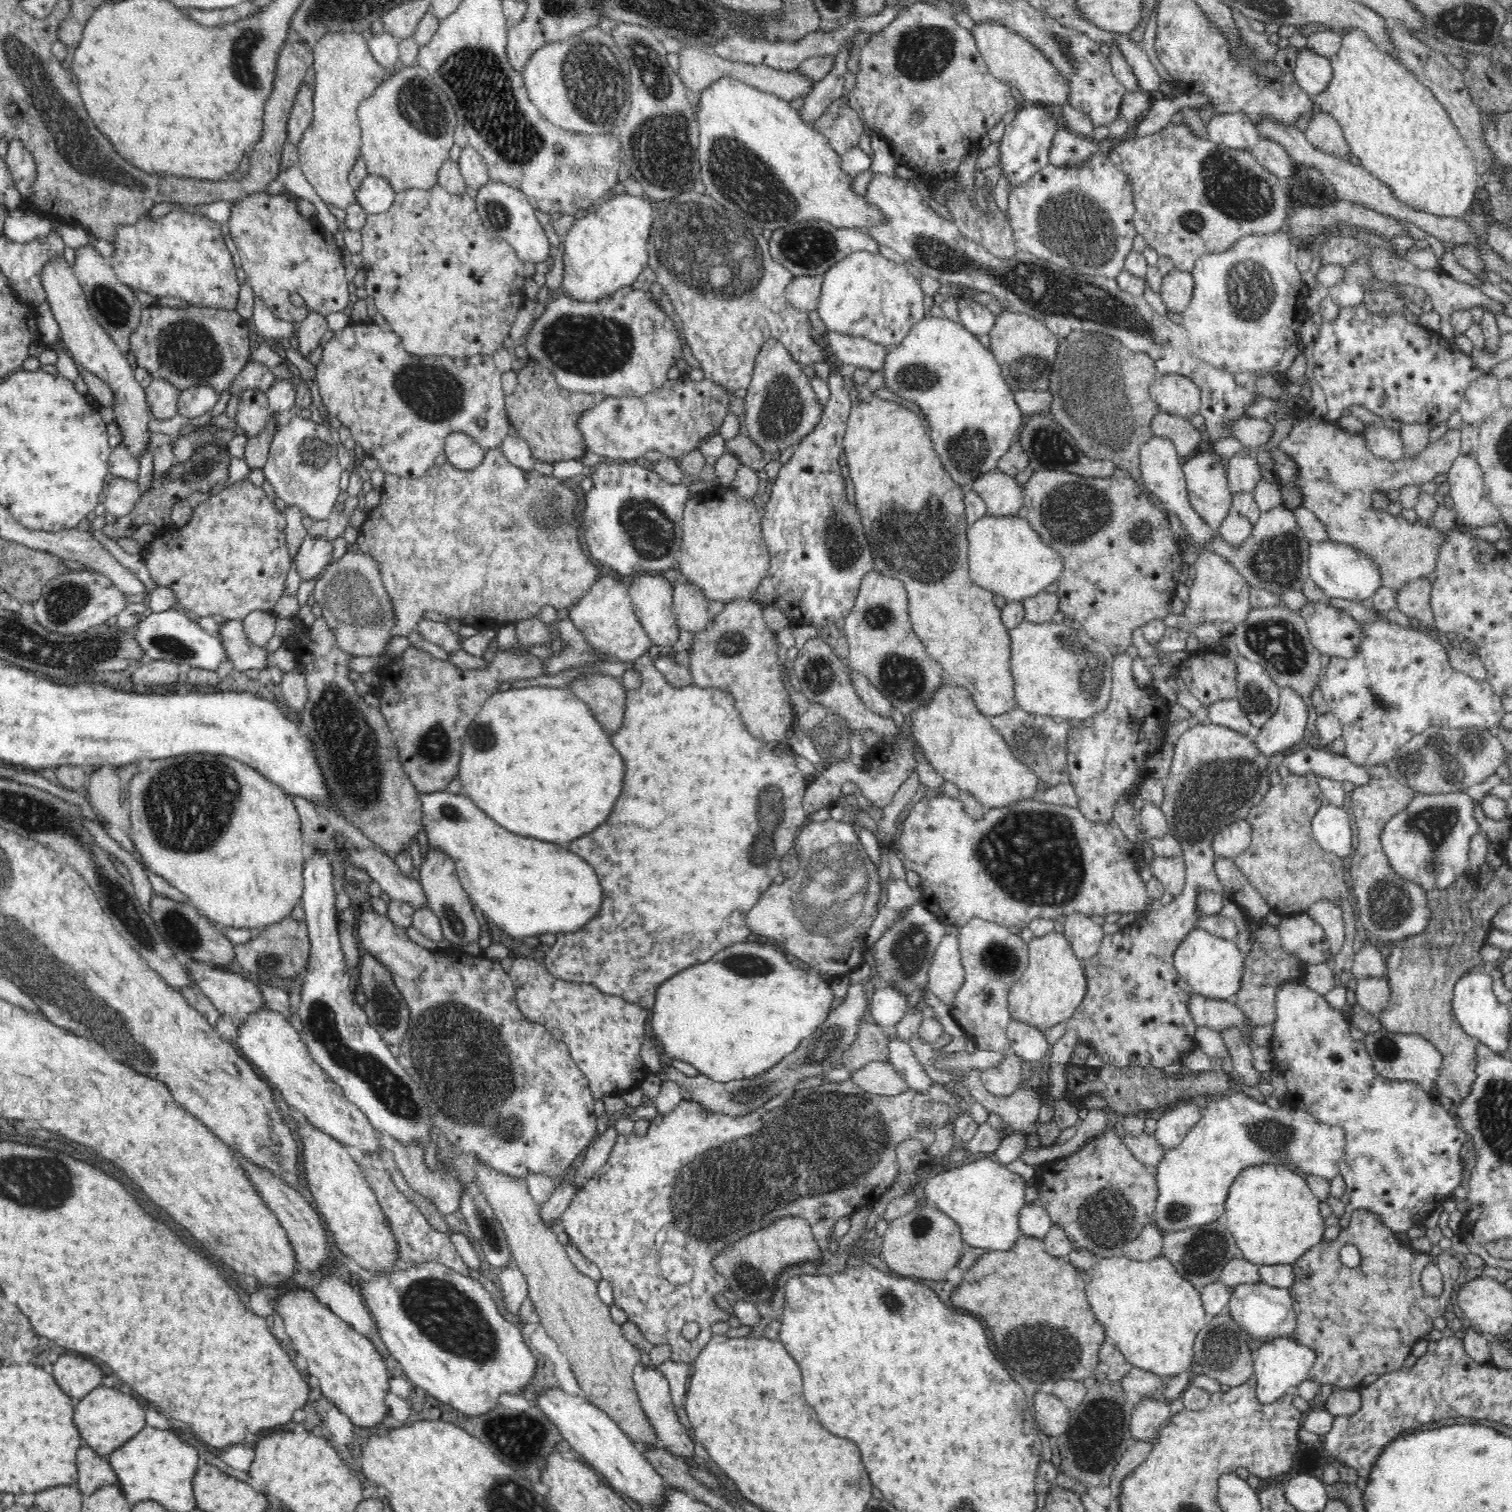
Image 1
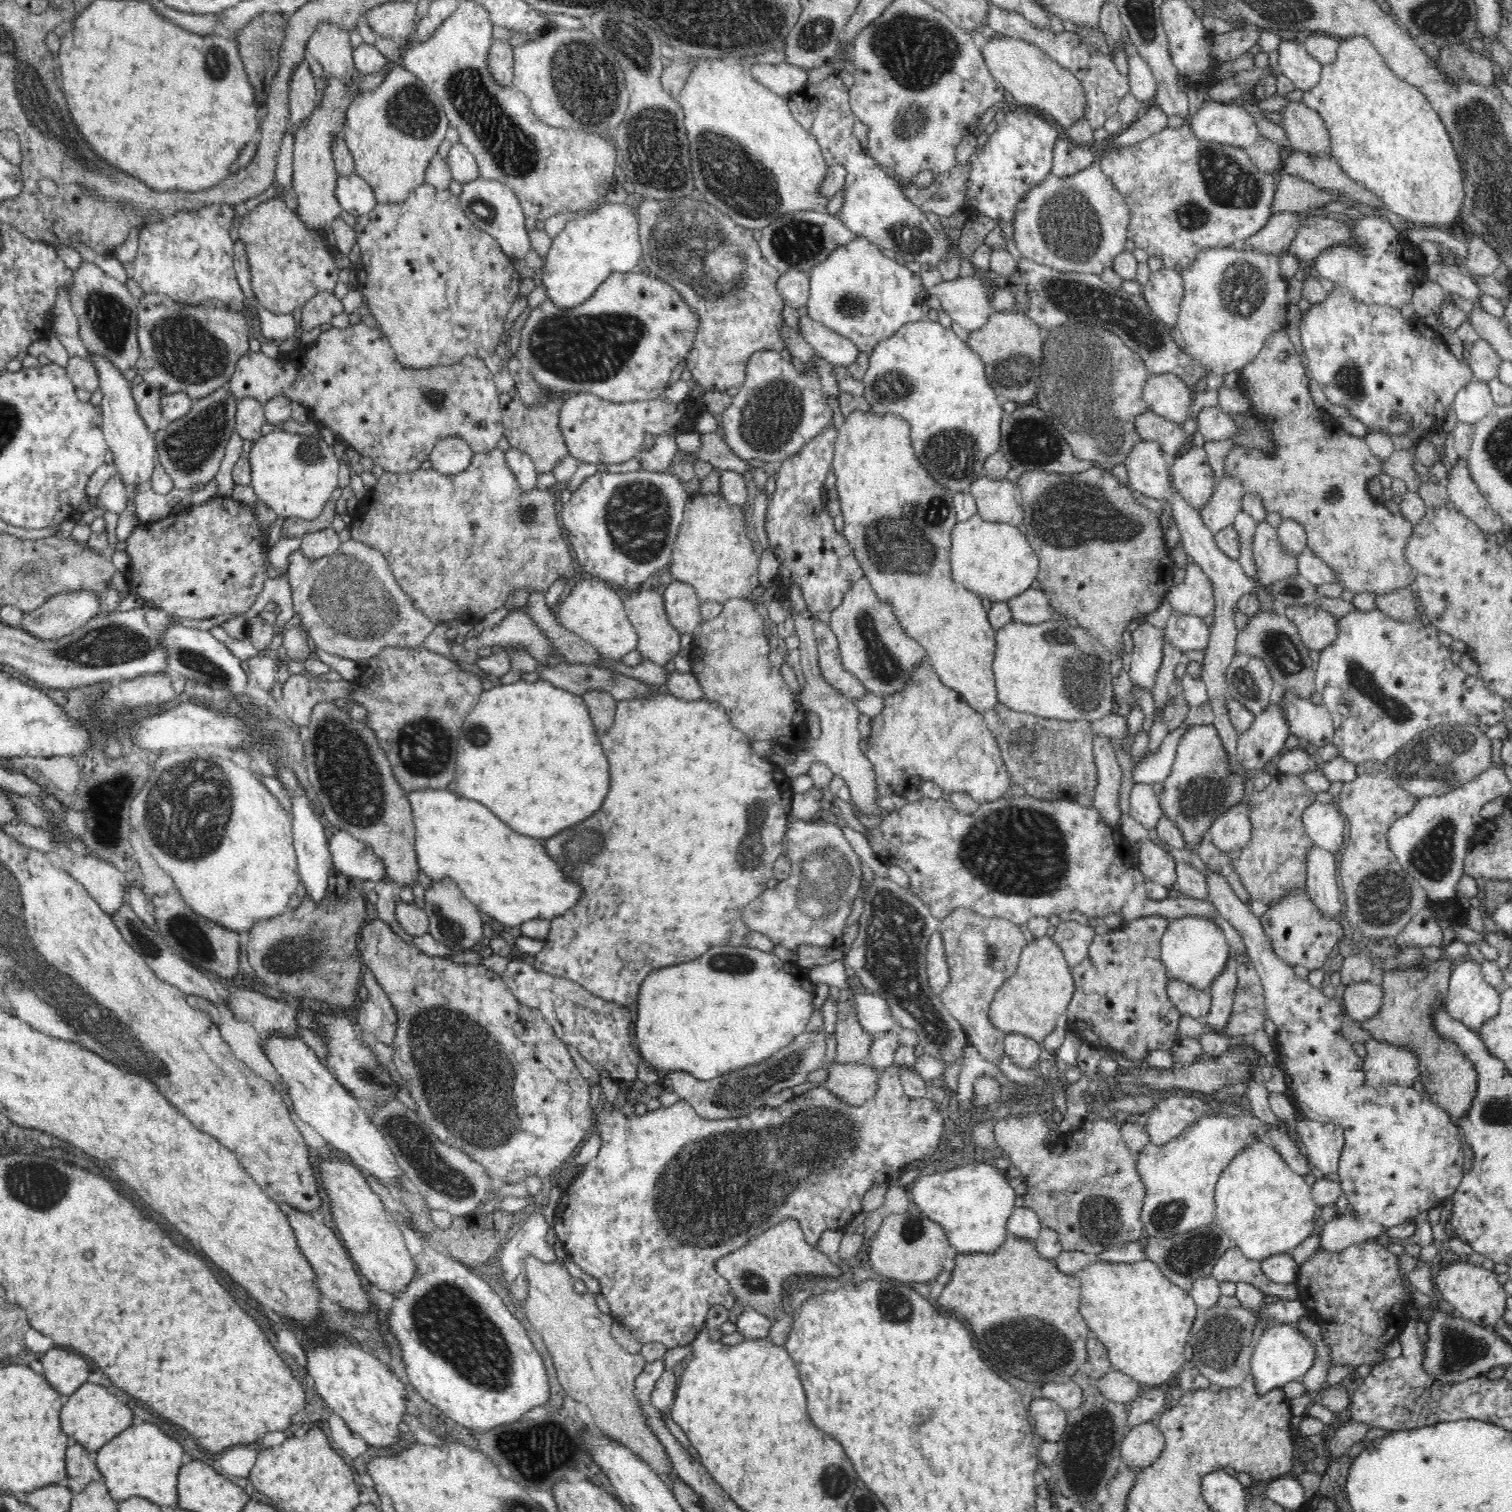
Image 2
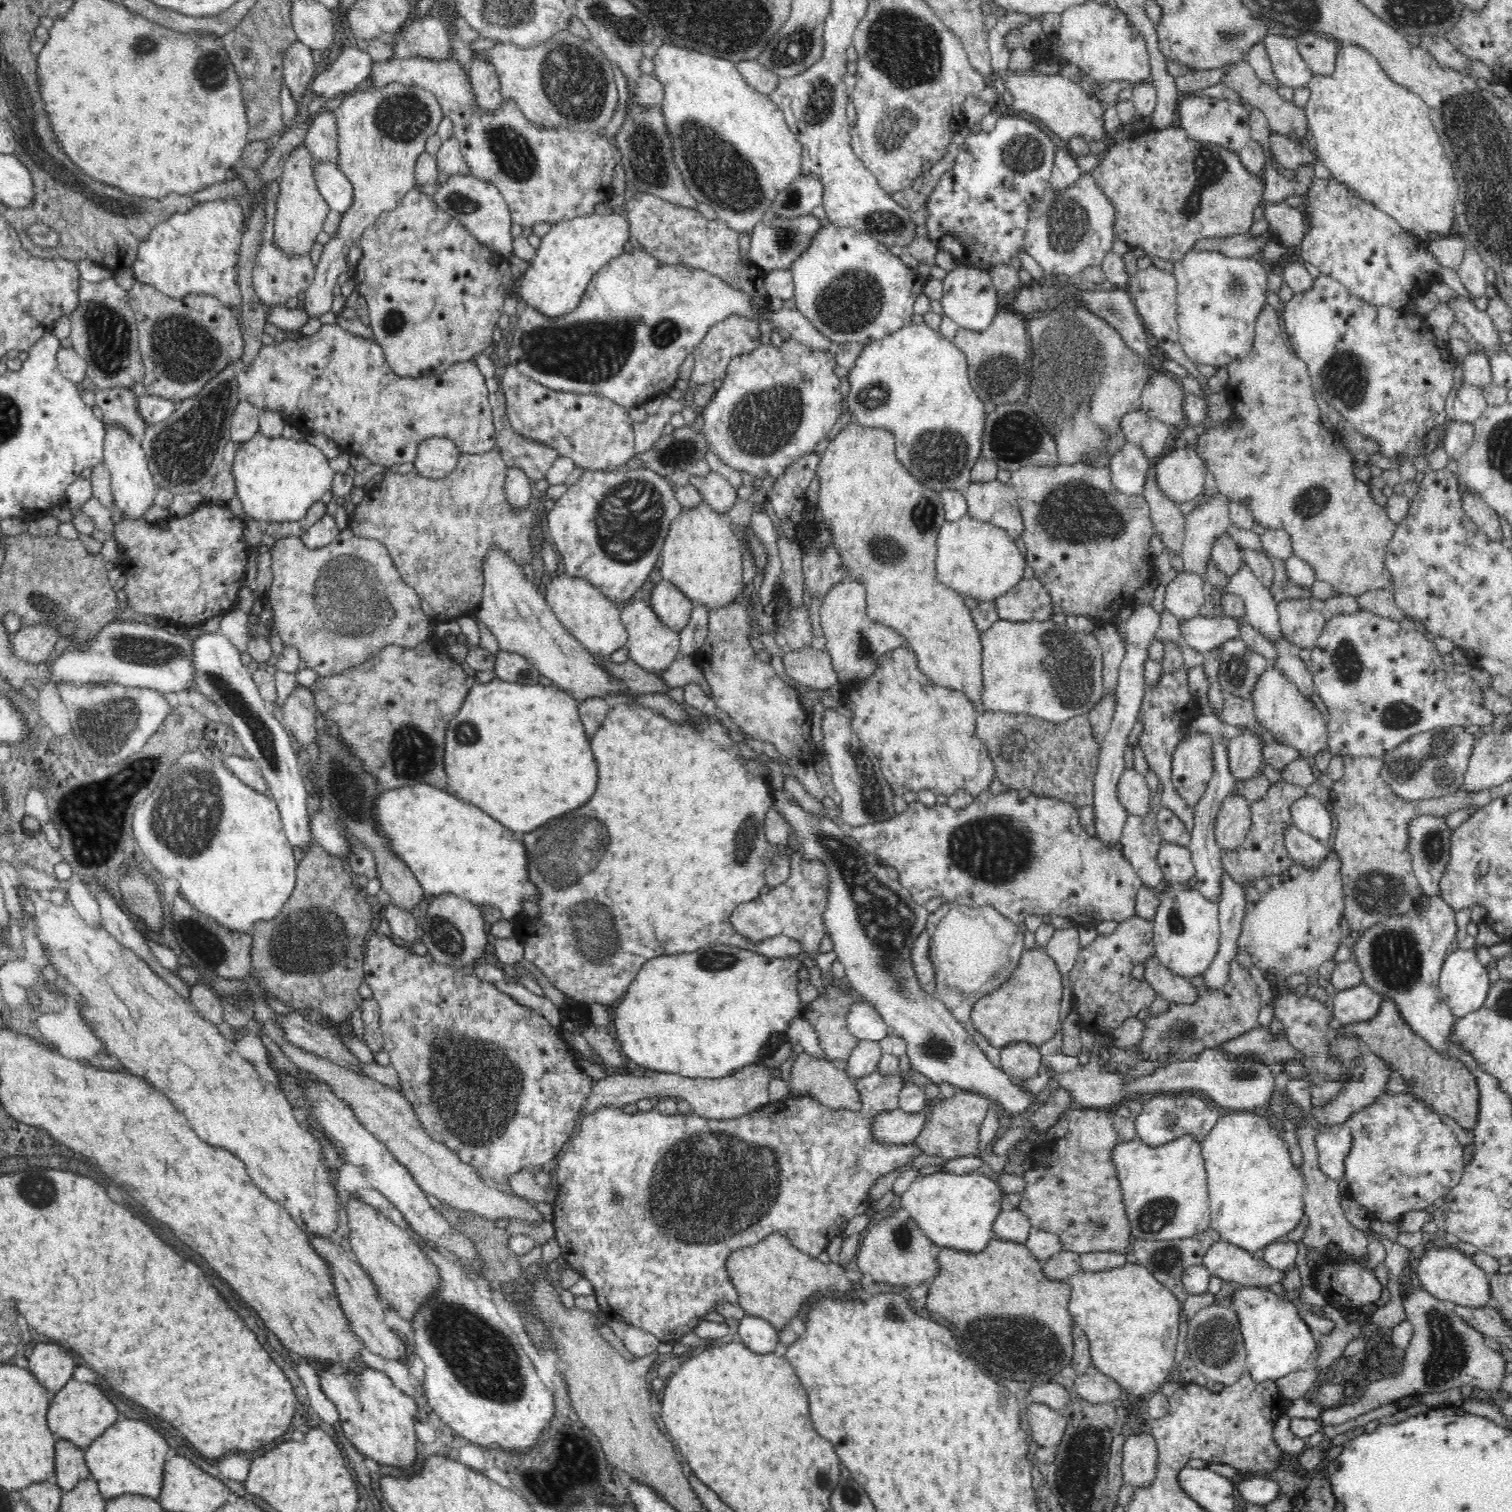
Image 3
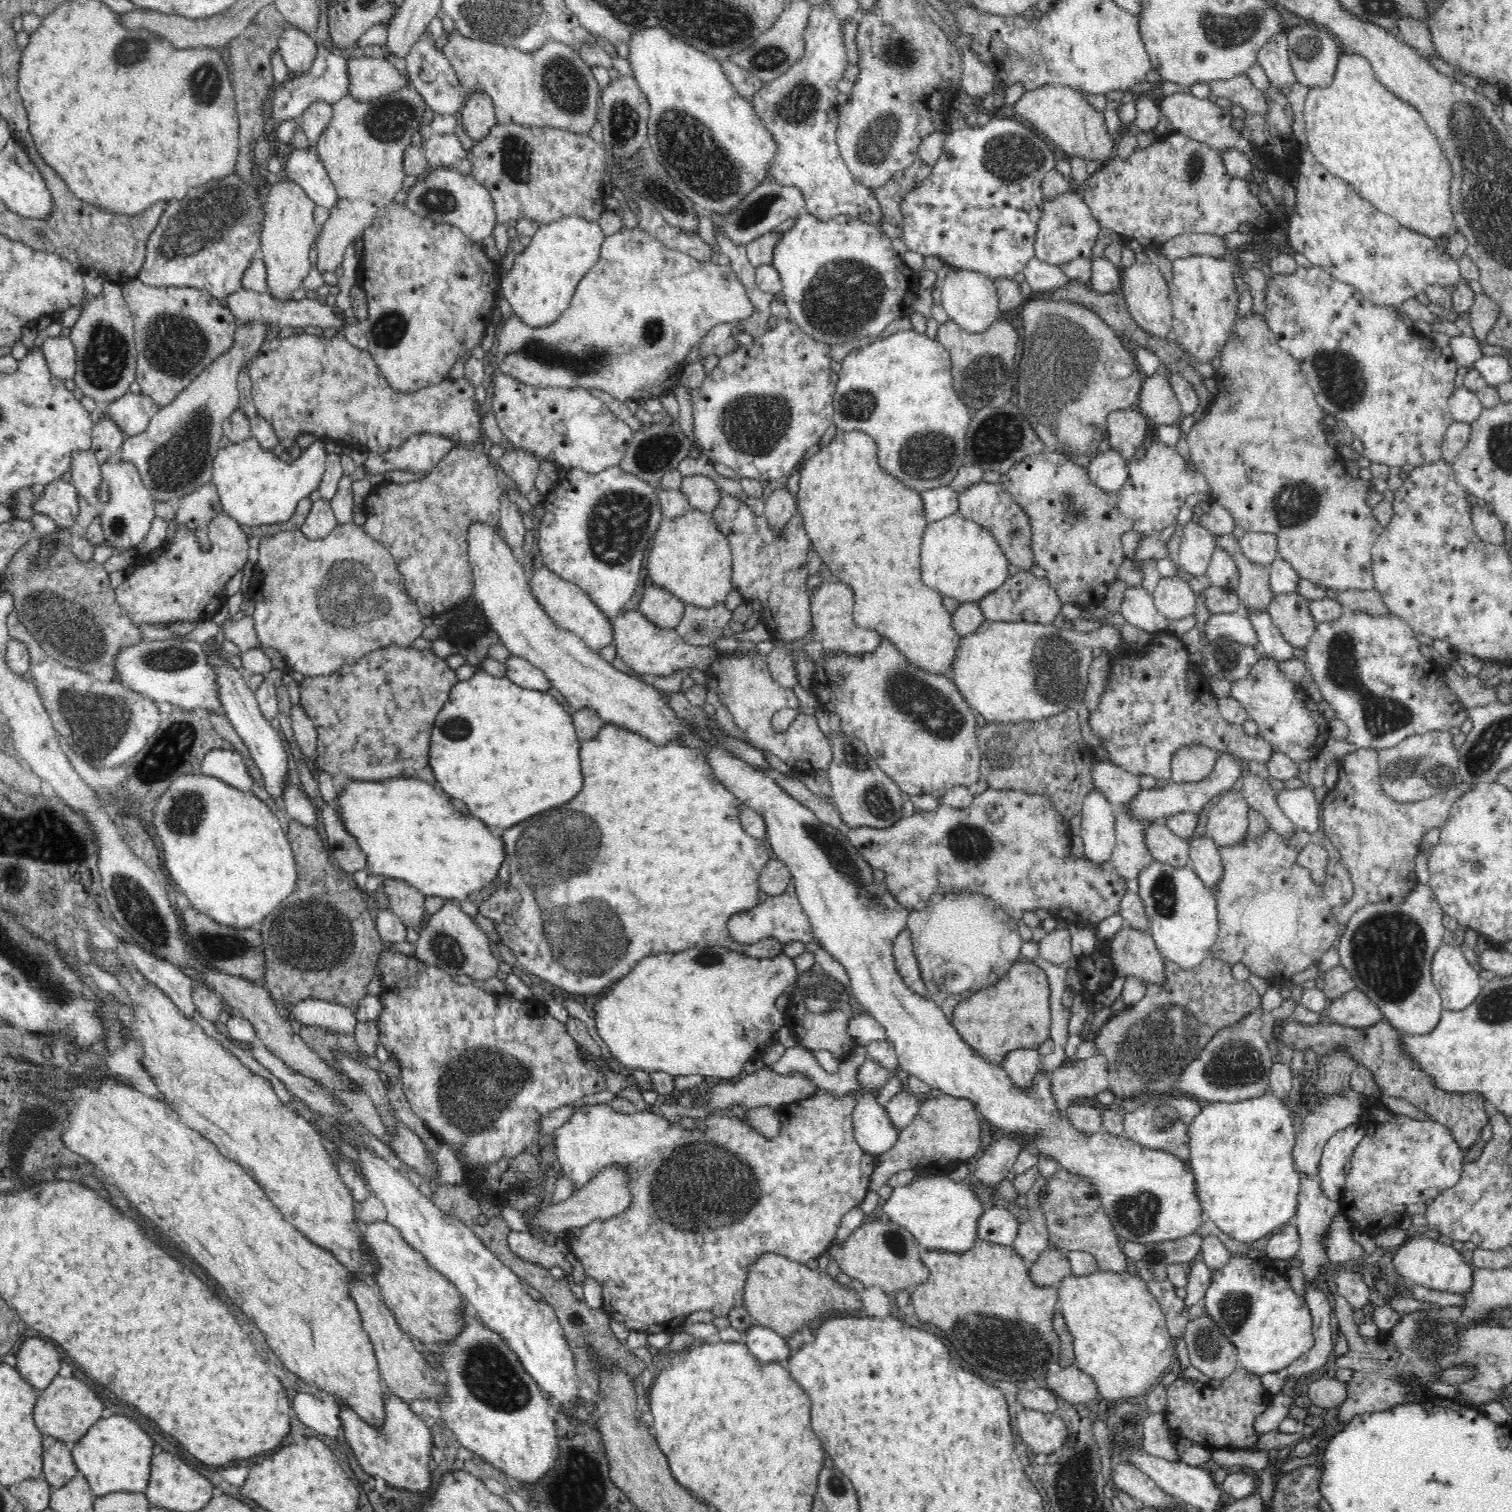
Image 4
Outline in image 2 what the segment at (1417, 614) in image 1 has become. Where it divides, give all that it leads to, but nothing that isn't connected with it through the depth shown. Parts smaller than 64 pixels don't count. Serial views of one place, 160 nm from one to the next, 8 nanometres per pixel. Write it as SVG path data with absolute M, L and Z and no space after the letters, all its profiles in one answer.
M1412 587L1400 588L1391 593L1376 596L1376 608L1399 621L1417 618L1416 600L1413 598Z

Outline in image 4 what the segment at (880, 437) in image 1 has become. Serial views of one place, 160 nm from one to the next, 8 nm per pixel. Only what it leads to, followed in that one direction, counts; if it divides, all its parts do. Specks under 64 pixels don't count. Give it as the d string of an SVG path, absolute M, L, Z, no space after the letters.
M862 431L838 432L828 446L810 456L800 470L800 492L798 492L798 514L801 526L814 551L818 553L825 568L831 571L836 581L852 587L852 622L855 626L876 631L889 641L912 664L932 673L943 673L951 679L949 662L953 657L957 641L961 640L954 625L950 623L950 612L942 603L942 596L920 580L919 553L921 536L929 523L924 503L916 490L905 487L900 480L885 474L877 466L874 440Z

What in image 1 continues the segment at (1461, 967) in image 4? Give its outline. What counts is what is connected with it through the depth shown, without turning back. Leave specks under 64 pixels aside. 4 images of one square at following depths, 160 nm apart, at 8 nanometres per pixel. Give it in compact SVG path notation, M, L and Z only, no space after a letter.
M1476 968L1458 978L1452 990L1452 1012L1466 1034L1472 1036L1480 1044L1488 1046L1498 1055L1506 1055L1509 1031L1509 1005L1502 1004L1494 995L1493 981L1484 968Z

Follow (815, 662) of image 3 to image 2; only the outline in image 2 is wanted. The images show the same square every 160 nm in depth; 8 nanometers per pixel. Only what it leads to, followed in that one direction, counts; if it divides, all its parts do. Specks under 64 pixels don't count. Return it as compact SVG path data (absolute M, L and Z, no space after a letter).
M814 618L816 649L818 649L818 667L830 686L840 690L849 699L860 699L869 692L857 682L856 676L841 666L840 649L837 640L829 630L829 623Z

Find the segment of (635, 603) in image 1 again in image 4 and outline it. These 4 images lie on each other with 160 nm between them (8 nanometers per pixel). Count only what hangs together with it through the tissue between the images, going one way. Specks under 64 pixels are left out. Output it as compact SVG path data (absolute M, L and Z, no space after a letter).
M638 610L622 612L611 622L614 629L613 646L616 648L616 656L620 657L633 673L665 677L679 670L684 671L688 667L705 672L716 659L724 659L710 646L696 646L684 642L676 629L658 627L644 618Z

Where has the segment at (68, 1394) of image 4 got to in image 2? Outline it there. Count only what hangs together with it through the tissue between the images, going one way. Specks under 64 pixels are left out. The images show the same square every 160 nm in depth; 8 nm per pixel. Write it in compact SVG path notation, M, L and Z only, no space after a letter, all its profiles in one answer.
M85 1383L76 1392L65 1397L60 1412L60 1430L70 1437L71 1442L80 1444L90 1454L113 1440L122 1429L132 1426L134 1414L127 1404L120 1402L114 1394L110 1394L104 1386Z

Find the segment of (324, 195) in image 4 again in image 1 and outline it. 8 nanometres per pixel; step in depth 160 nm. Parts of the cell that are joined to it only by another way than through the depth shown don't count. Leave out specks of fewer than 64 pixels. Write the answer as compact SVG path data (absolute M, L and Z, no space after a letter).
M368 174L360 182L359 191L353 193L353 200L360 203L367 215L374 215L386 212L396 194L380 175Z

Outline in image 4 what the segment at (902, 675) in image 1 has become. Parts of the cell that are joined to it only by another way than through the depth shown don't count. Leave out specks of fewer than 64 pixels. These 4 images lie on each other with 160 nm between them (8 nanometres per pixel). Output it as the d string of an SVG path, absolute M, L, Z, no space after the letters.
M832 581L822 582L817 592L811 598L811 619L813 628L822 643L821 655L824 648L839 648L840 652L863 653L872 652L885 639L866 628L855 626L852 622L853 592L846 583Z

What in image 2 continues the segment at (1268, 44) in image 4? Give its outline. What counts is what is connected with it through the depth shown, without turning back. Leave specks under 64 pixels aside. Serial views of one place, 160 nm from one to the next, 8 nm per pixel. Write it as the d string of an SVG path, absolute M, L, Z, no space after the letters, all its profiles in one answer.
M1298 40L1282 41L1279 49L1278 70L1290 79L1297 90L1308 91L1318 85L1321 78L1321 64L1308 54Z

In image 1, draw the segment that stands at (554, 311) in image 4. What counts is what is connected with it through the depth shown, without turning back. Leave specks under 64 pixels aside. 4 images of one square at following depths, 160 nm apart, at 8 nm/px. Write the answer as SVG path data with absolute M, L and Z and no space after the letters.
M617 194L607 201L597 202L593 209L585 211L583 218L576 219L565 233L564 244L564 288L574 300L588 302L609 296L622 284L634 284L640 272L648 264L648 230L655 218L652 200L628 194Z

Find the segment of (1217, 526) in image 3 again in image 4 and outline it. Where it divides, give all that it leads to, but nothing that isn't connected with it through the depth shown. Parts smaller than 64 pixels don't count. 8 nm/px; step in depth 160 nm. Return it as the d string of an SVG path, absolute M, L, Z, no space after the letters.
M1188 521L1183 526L1179 543L1180 552L1175 561L1187 573L1199 578L1206 576L1216 548L1214 540L1214 534L1200 523Z

